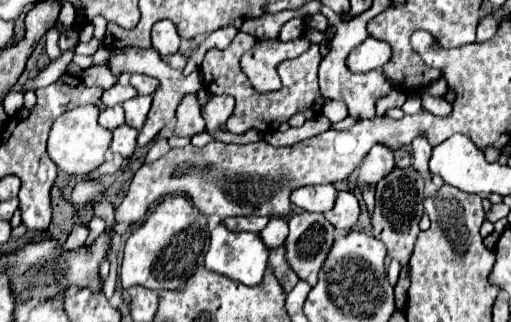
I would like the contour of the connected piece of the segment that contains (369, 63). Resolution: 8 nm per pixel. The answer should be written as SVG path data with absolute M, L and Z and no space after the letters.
M367 38L357 48L353 48L347 56L347 66L351 72L369 72L369 70L381 70L383 64L387 64L391 58L391 46L387 42Z

